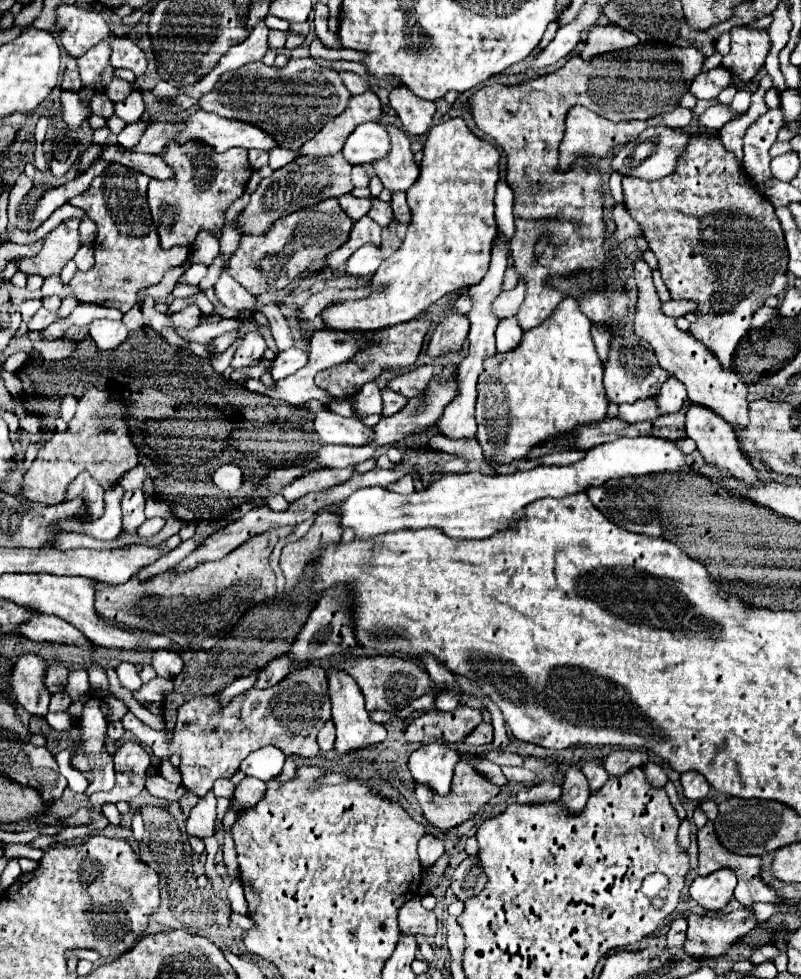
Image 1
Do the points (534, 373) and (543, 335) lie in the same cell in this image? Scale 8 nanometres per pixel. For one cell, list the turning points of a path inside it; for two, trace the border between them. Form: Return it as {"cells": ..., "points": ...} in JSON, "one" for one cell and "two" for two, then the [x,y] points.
{"cells":"one","points":[[542,354]]}

